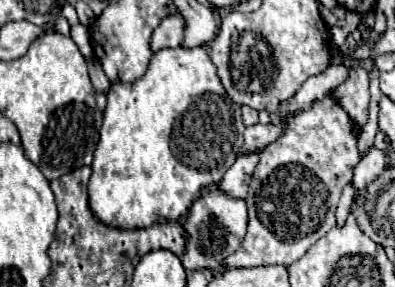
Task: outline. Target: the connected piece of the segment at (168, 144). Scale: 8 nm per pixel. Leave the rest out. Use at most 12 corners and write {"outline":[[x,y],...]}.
{"outline":[[204,46],[112,82],[88,202],[116,228],[188,214],[242,146]]}

